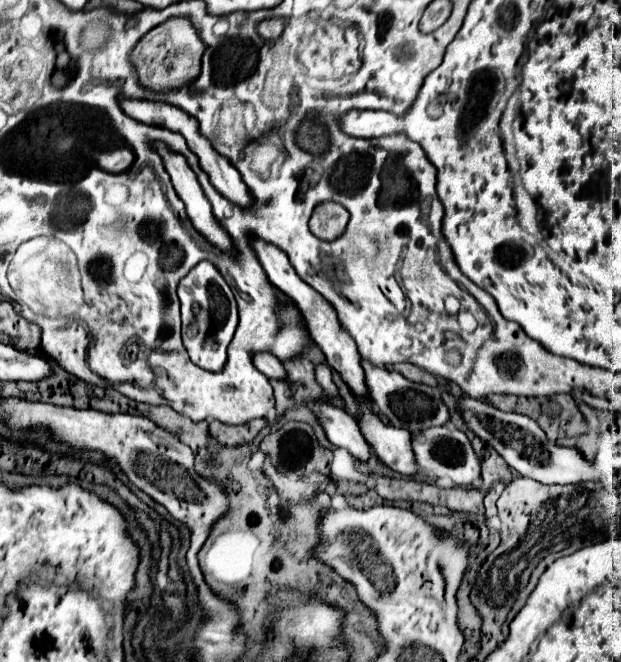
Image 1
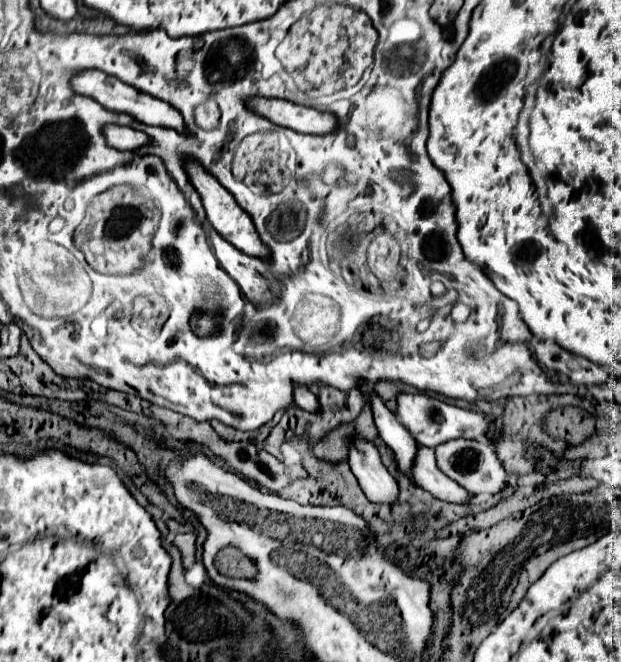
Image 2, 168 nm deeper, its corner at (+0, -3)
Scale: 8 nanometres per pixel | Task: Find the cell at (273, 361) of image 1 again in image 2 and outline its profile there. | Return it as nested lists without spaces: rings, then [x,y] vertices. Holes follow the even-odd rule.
[[[298,387],[298,389],[296,389],[294,403],[296,403],[300,409],[310,411],[310,413],[318,413],[318,411],[320,411],[320,401],[318,401],[318,397],[312,395],[306,387]]]

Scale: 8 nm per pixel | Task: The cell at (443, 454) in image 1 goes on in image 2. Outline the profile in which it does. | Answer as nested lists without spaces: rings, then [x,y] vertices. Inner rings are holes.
[[[454,439],[452,443],[442,443],[436,447],[436,461],[438,467],[456,483],[460,483],[472,495],[498,495],[510,487],[508,471],[504,469],[502,461],[498,459],[494,445],[480,443],[480,441],[466,441]]]

